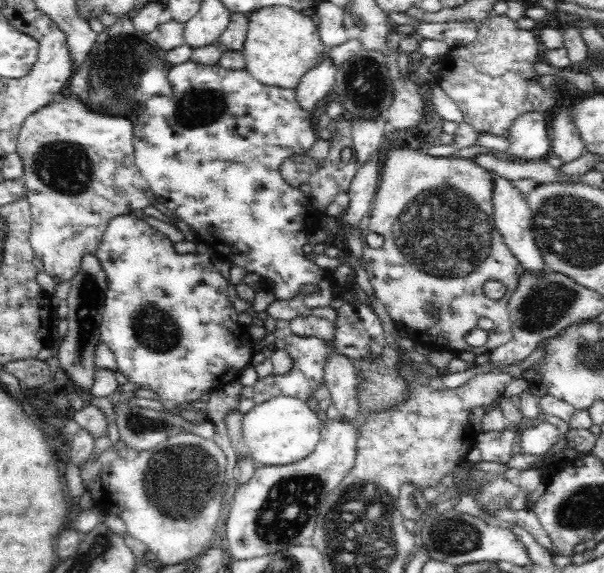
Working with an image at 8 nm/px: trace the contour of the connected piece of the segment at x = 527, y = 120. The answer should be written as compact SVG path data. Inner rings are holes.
M538 111L527 112L518 117L518 120L514 121L508 137L506 137L509 141L509 148L506 152L515 155L520 161L545 160L550 154L551 145L546 130L546 120L548 118L549 114Z

